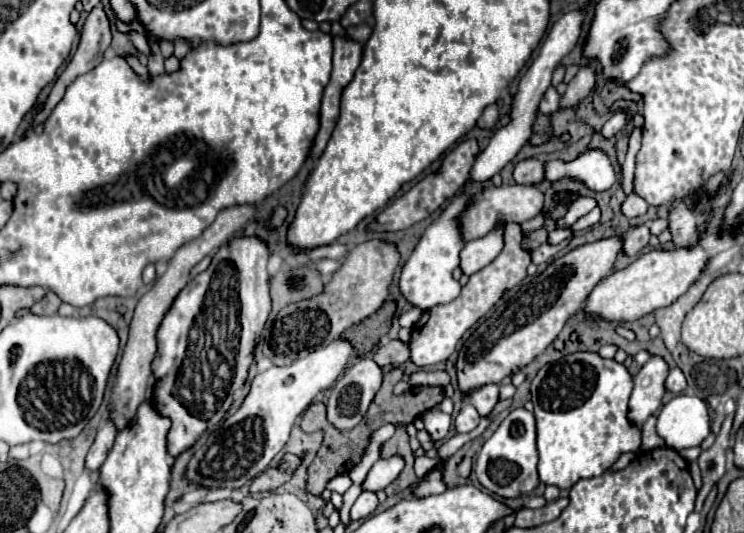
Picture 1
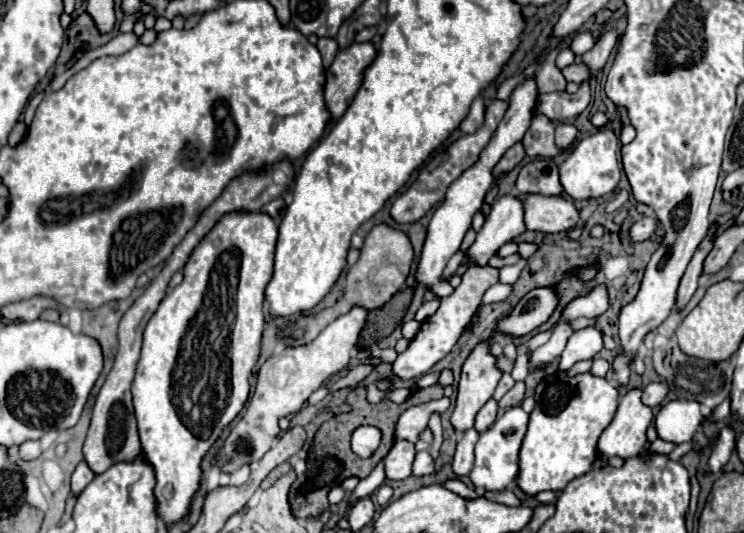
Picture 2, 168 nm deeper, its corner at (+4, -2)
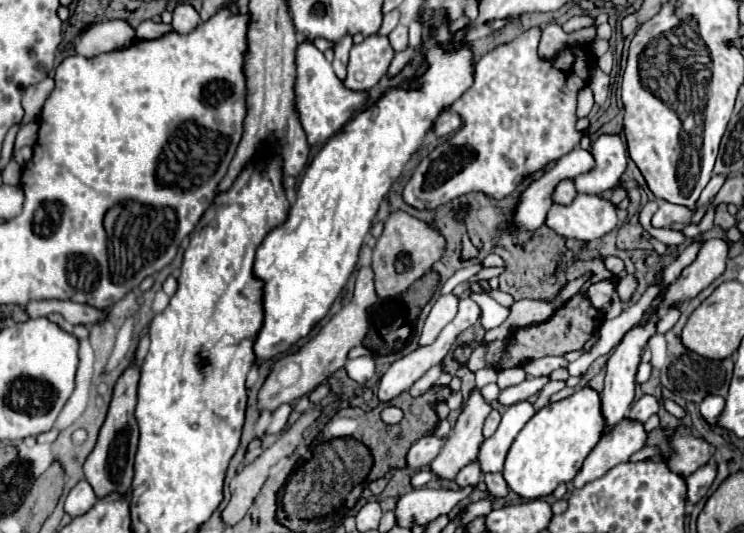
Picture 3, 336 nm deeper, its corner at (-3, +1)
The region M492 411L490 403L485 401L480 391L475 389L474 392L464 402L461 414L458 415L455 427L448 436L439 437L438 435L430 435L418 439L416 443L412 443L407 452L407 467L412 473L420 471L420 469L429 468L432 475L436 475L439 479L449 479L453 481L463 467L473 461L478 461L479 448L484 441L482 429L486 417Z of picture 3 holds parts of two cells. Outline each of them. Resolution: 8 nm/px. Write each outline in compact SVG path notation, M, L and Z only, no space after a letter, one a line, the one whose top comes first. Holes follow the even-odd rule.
M475 389L470 397L468 397L468 400L464 402L464 406L460 412L461 414L458 415L456 425L452 427L450 434L448 434L448 439L444 445L441 446L440 453L431 461L429 470L431 470L432 475L436 475L439 479L449 479L449 481L453 481L463 467L468 465L468 463L478 461L479 448L481 448L481 444L484 441L482 429L486 417L488 417L491 411L491 404L485 401L479 390Z
M430 435L418 439L416 443L412 443L407 452L407 467L412 473L420 471L420 469L429 468L431 461L440 453L441 446L444 445L448 436L439 437L438 435Z

